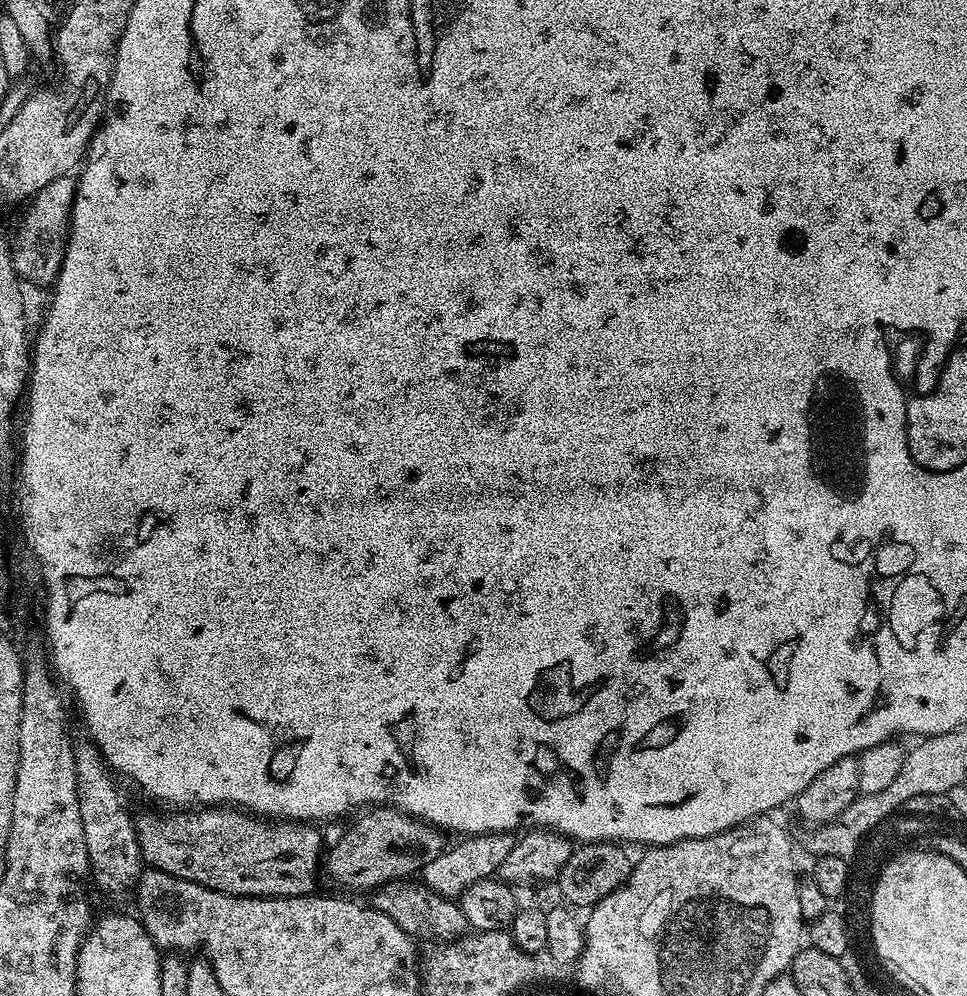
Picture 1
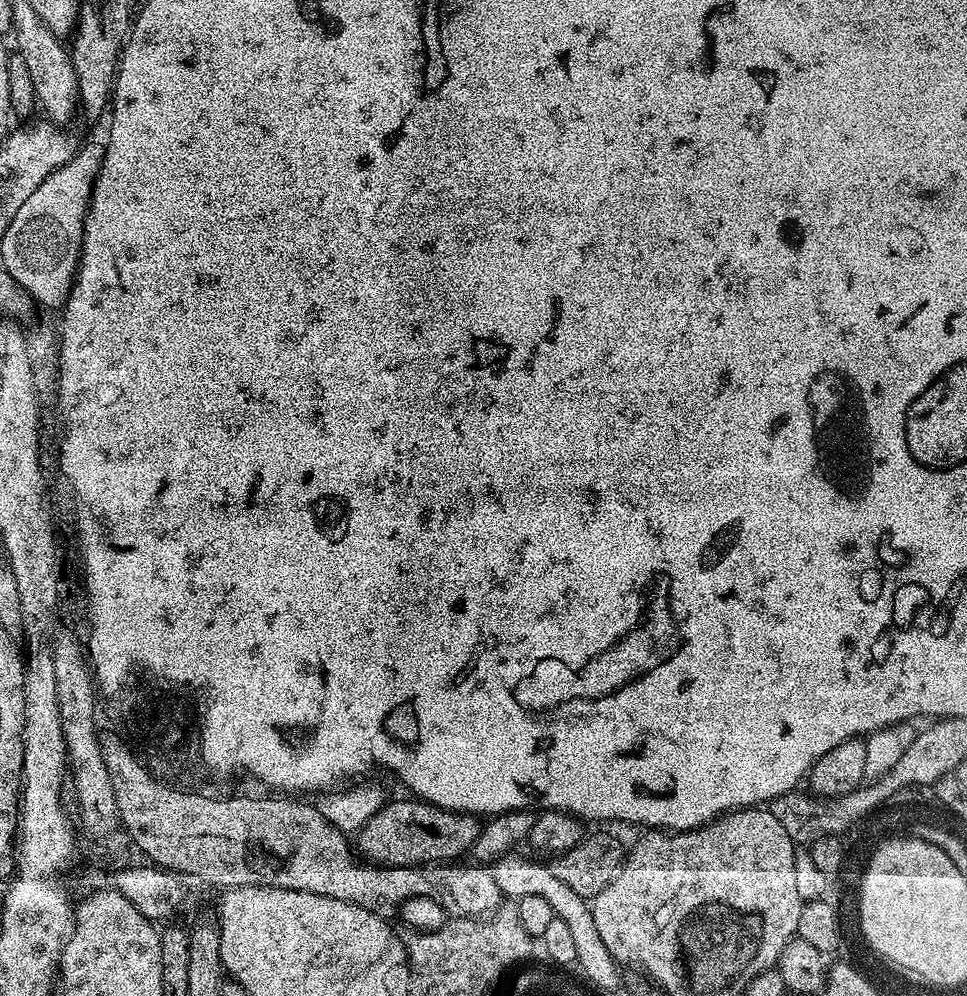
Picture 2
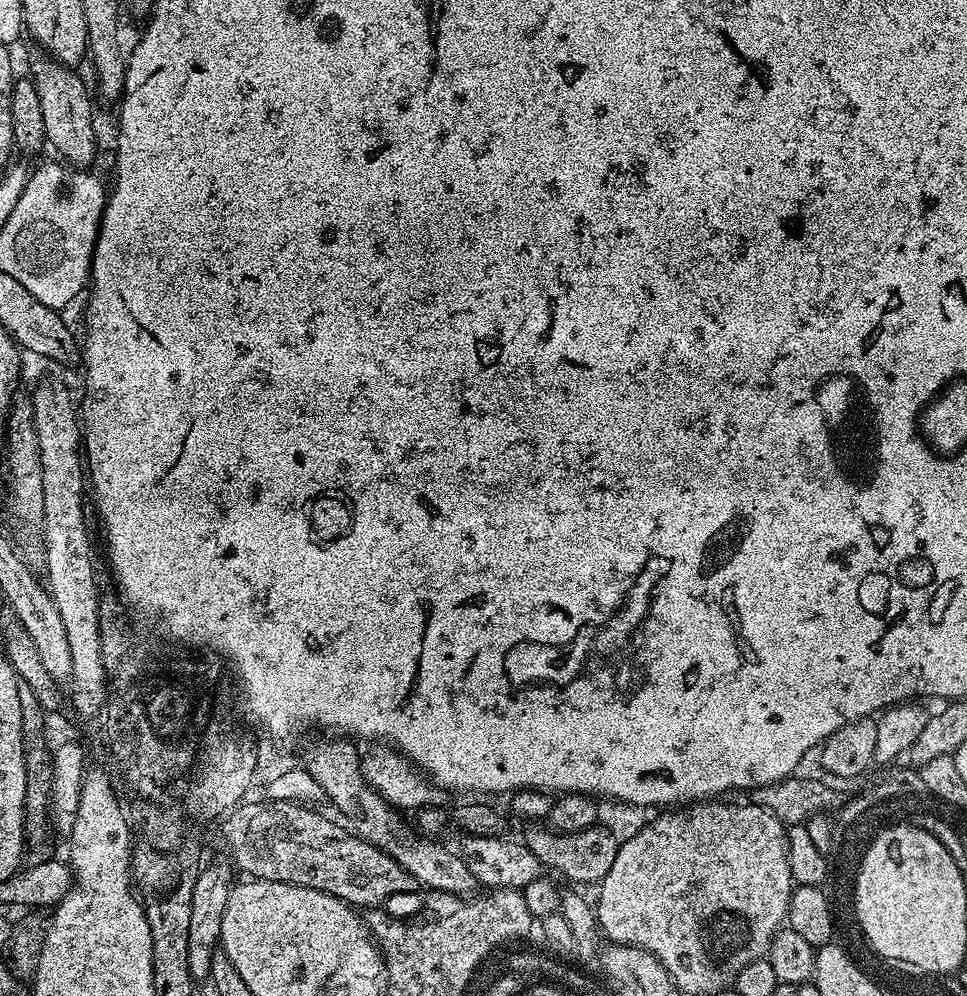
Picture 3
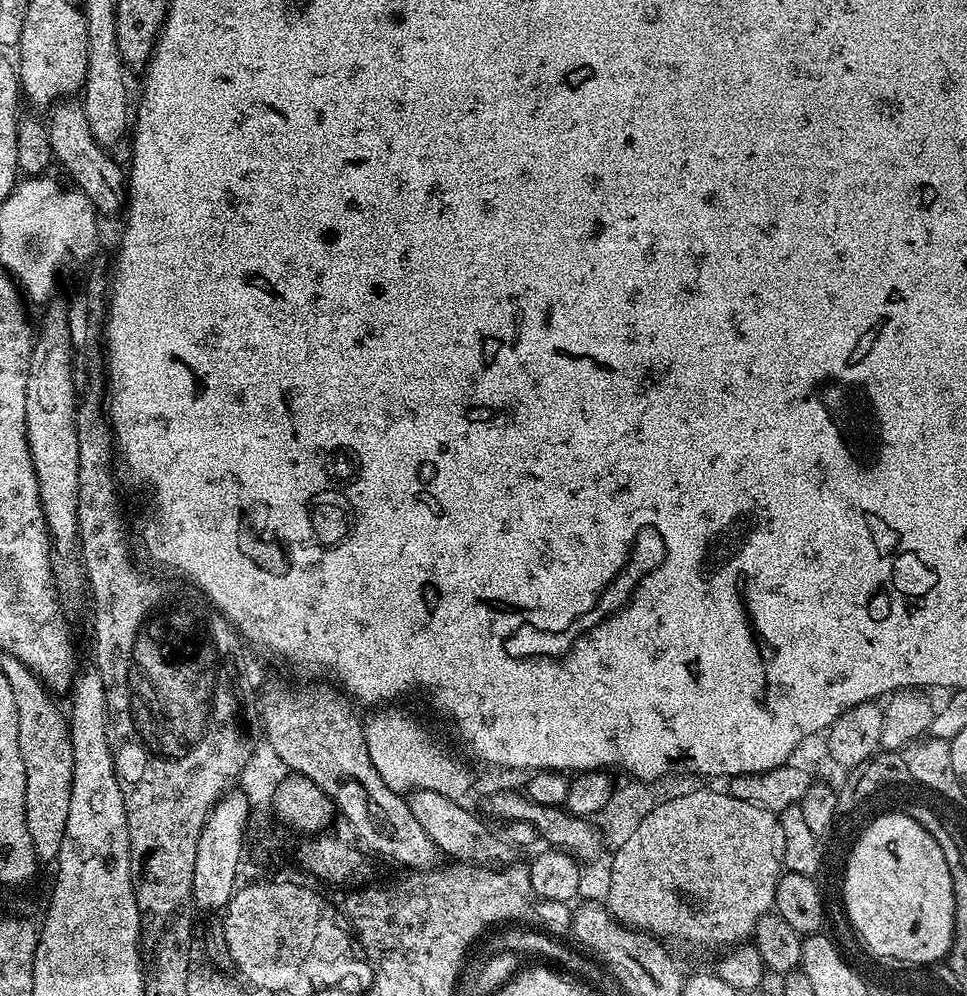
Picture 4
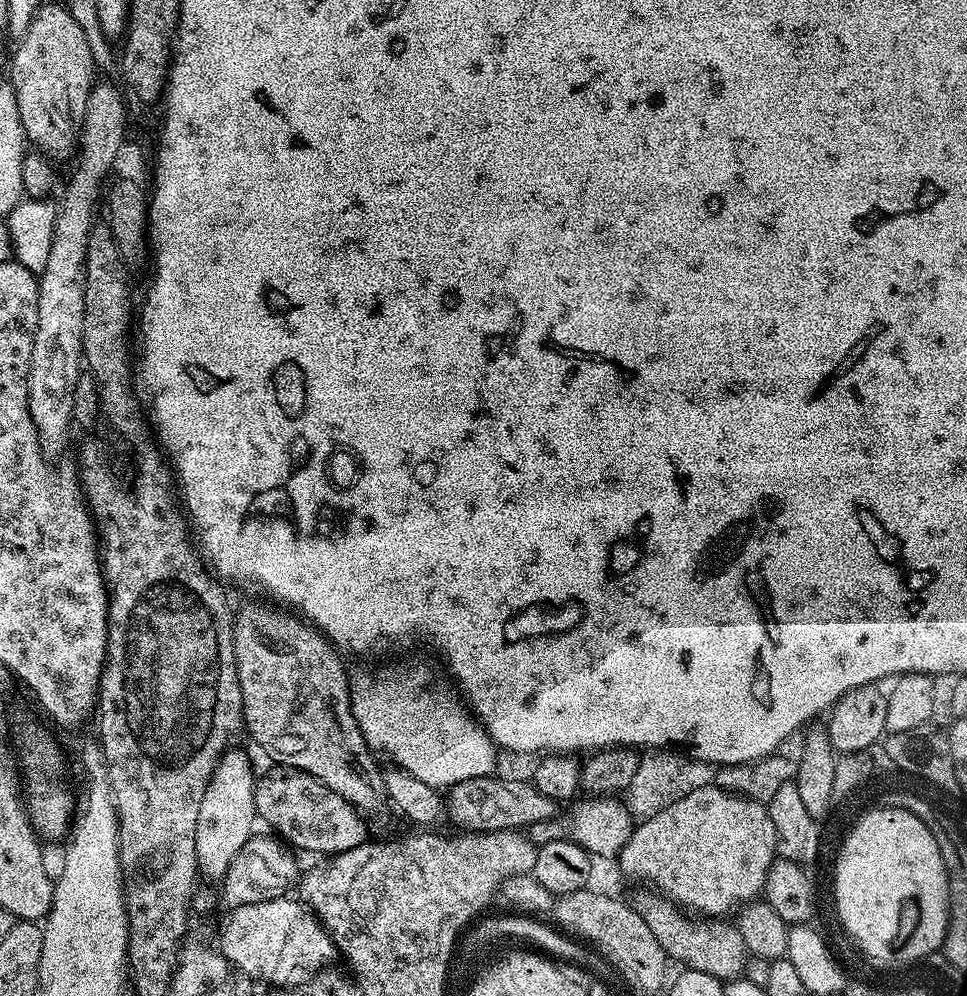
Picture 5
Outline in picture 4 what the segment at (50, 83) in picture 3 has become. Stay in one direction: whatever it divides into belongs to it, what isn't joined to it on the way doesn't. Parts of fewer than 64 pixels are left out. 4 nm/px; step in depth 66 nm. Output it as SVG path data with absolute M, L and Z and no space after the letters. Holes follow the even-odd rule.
M76 100L59 101L49 115L50 122L46 127L55 161L62 162L63 168L74 178L77 189L87 195L101 217L114 216L119 211L121 213L127 201L127 173L95 140L81 103Z

